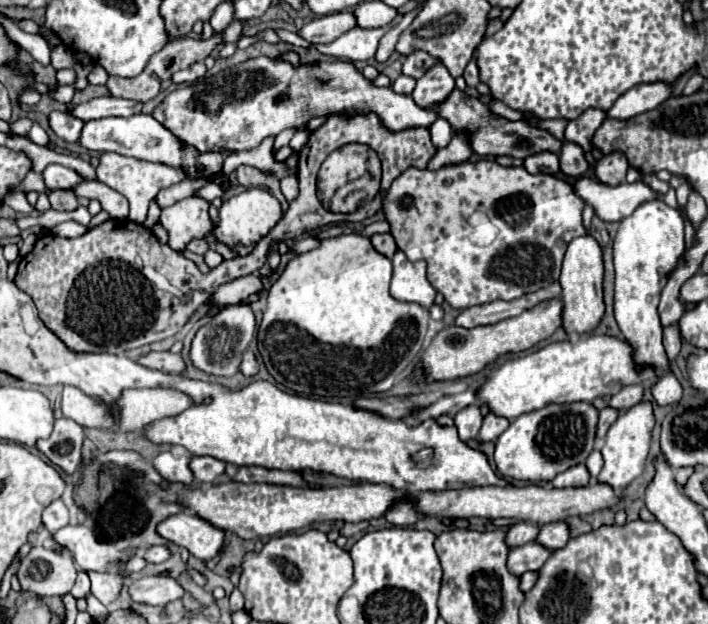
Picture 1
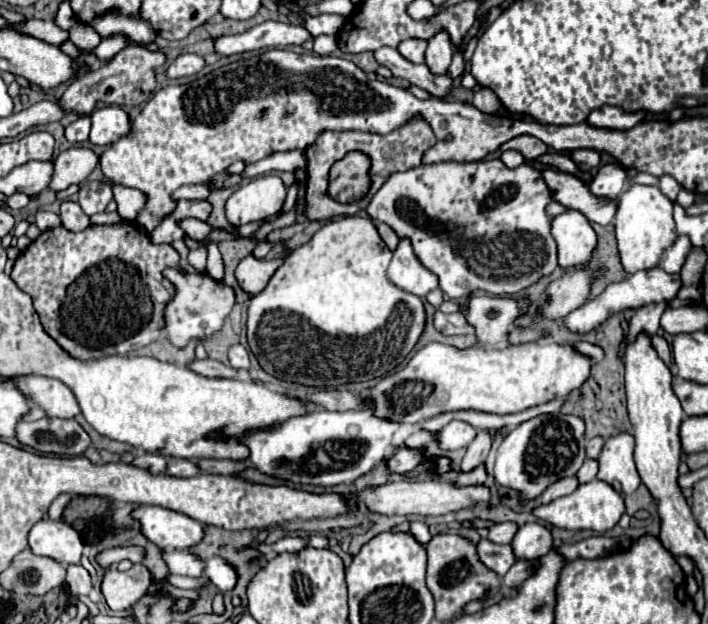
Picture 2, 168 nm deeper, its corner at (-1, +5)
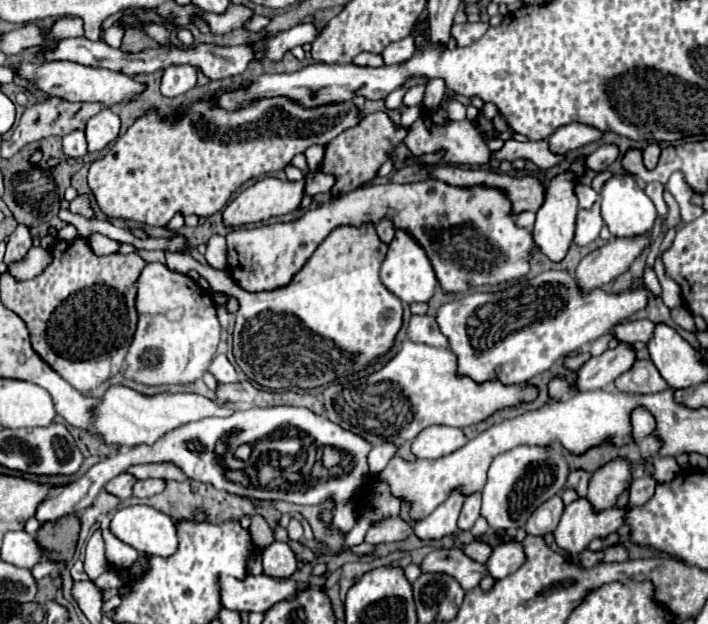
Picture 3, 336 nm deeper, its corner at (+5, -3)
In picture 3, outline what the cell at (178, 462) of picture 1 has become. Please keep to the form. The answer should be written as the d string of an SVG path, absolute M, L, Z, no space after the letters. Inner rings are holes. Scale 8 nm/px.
M121 473L105 485L105 491L117 495L119 499L129 499L133 495L133 485L135 483L137 483L137 479L131 473Z

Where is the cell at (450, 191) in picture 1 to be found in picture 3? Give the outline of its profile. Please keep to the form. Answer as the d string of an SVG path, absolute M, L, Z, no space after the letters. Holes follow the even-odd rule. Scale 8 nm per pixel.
M423 179L415 183L387 183L387 185L369 185L355 189L347 195L337 197L329 205L309 209L301 219L291 223L277 223L277 225L263 225L255 229L237 229L227 235L227 249L229 249L229 271L231 277L237 281L239 287L247 291L265 291L277 289L291 281L291 277L303 267L303 263L311 257L317 245L341 225L355 225L361 227L365 223L375 223L381 219L393 221L395 229L405 229L429 257L437 281L445 293L467 293L481 285L499 285L515 279L523 279L529 273L529 261L533 251L537 249L533 235L529 229L519 227L515 215L509 213L509 197L501 193L501 189L453 189L453 185L445 185L443 181Z

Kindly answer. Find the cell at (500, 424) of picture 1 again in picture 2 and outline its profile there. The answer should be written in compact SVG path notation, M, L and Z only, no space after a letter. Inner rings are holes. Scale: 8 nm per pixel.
M479 431L477 437L473 439L473 443L467 447L467 453L461 461L461 471L469 473L475 467L479 467L487 459L489 449L491 449L491 435L487 431Z

